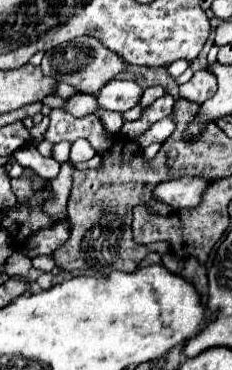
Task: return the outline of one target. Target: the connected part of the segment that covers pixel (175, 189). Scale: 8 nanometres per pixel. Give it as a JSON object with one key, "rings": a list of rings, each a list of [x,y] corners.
{"rings":[[[203,176],[177,178],[177,180],[161,182],[153,194],[161,202],[173,206],[175,210],[183,210],[183,208],[193,208],[193,206],[201,204],[203,192],[209,188],[209,184],[211,182]]]}

